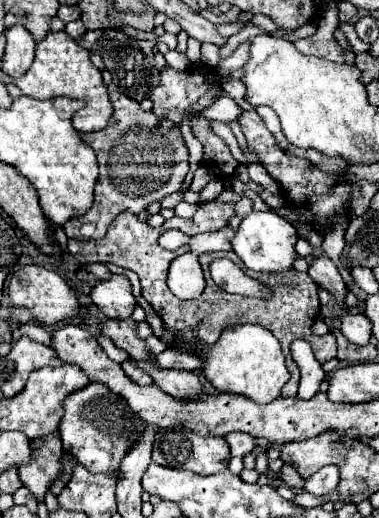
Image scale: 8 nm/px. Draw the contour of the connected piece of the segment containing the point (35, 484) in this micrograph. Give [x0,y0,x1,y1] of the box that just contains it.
[18,432,62,498]

